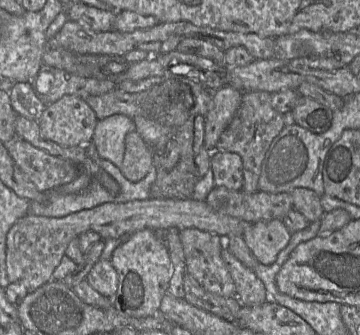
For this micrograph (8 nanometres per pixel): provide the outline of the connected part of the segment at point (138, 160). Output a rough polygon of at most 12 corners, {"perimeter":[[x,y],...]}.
{"perimeter":[[136,130],[125,136],[121,171],[131,182],[149,172],[154,150]]}

